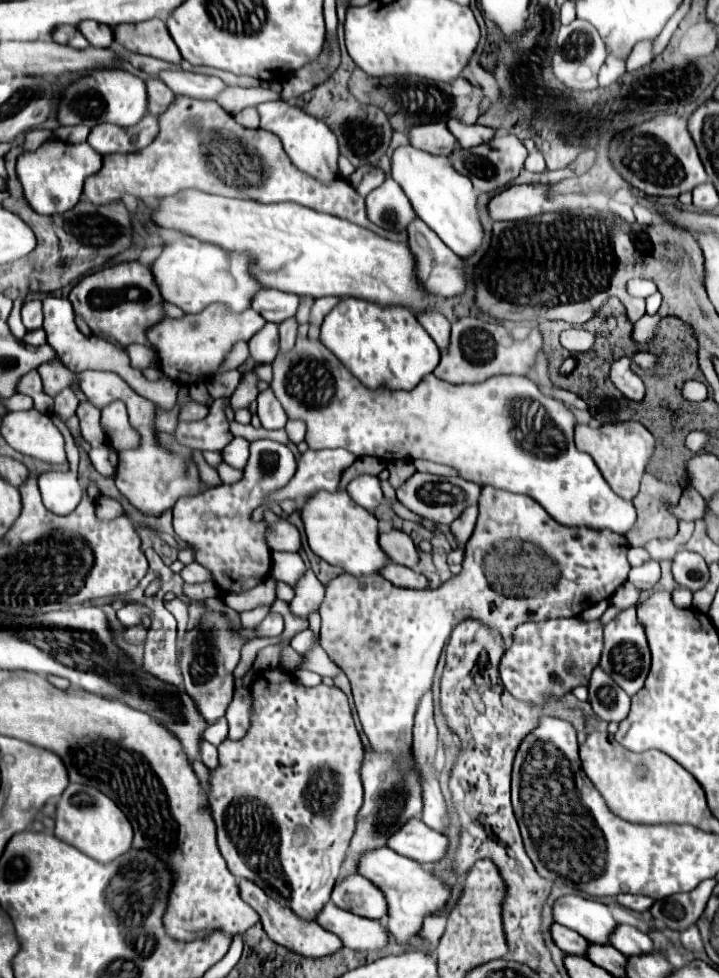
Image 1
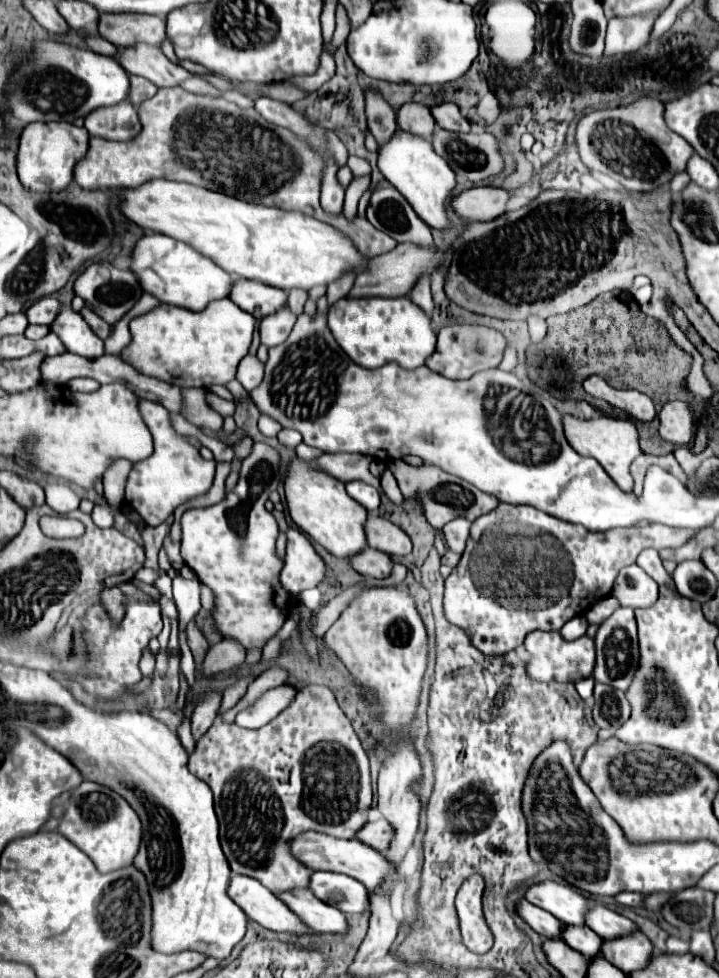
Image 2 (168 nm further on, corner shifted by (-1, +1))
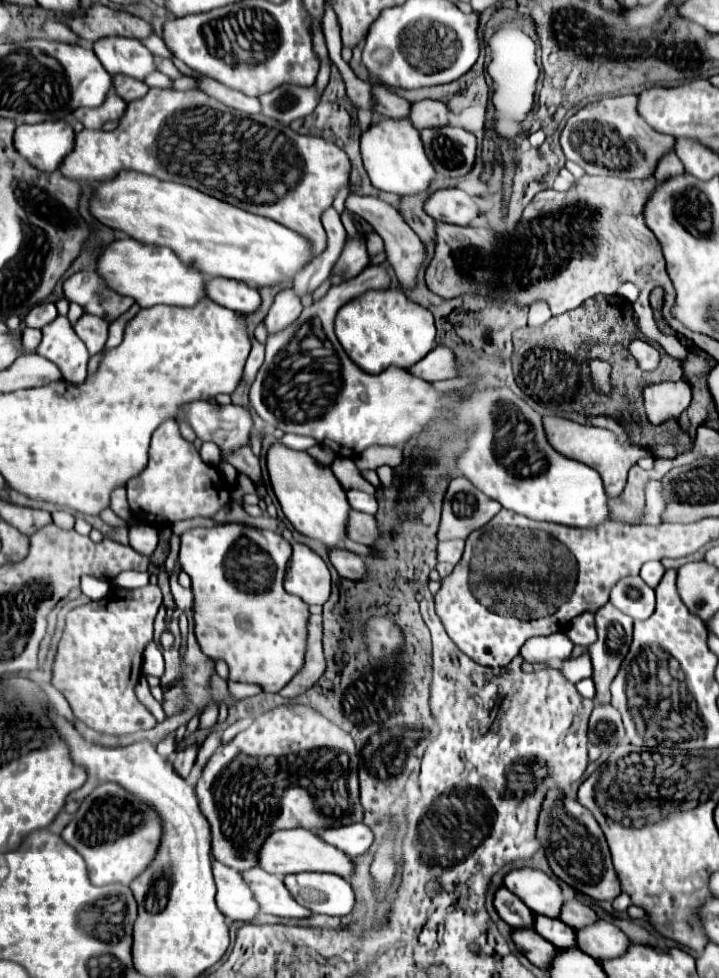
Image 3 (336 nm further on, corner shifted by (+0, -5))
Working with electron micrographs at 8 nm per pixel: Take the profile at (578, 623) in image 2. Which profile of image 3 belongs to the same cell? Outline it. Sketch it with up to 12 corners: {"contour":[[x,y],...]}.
{"contour":[[566,634],[528,640],[520,656],[560,669],[570,658],[572,640]]}

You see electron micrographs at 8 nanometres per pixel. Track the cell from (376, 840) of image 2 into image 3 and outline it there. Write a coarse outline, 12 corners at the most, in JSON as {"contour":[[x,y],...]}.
{"contour":[[366,824],[316,830],[348,856],[362,856],[374,842]]}

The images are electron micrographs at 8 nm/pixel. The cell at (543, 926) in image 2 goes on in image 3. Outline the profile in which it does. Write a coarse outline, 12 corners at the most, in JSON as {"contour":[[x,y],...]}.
{"contour":[[500,888],[494,906],[514,930],[536,918],[516,894]]}

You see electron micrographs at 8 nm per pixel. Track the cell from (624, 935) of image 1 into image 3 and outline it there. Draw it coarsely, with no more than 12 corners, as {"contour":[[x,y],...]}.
{"contour":[[568,900],[560,920],[574,930],[600,916],[580,900]]}

